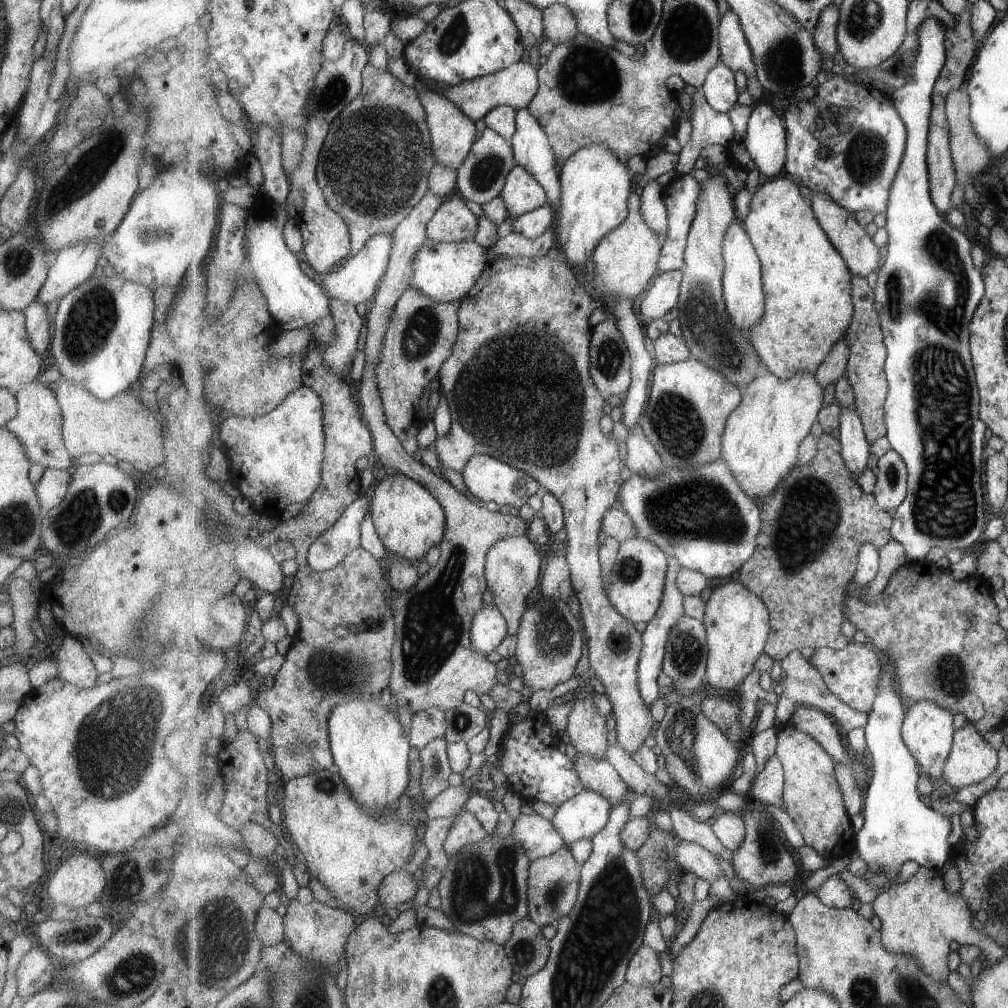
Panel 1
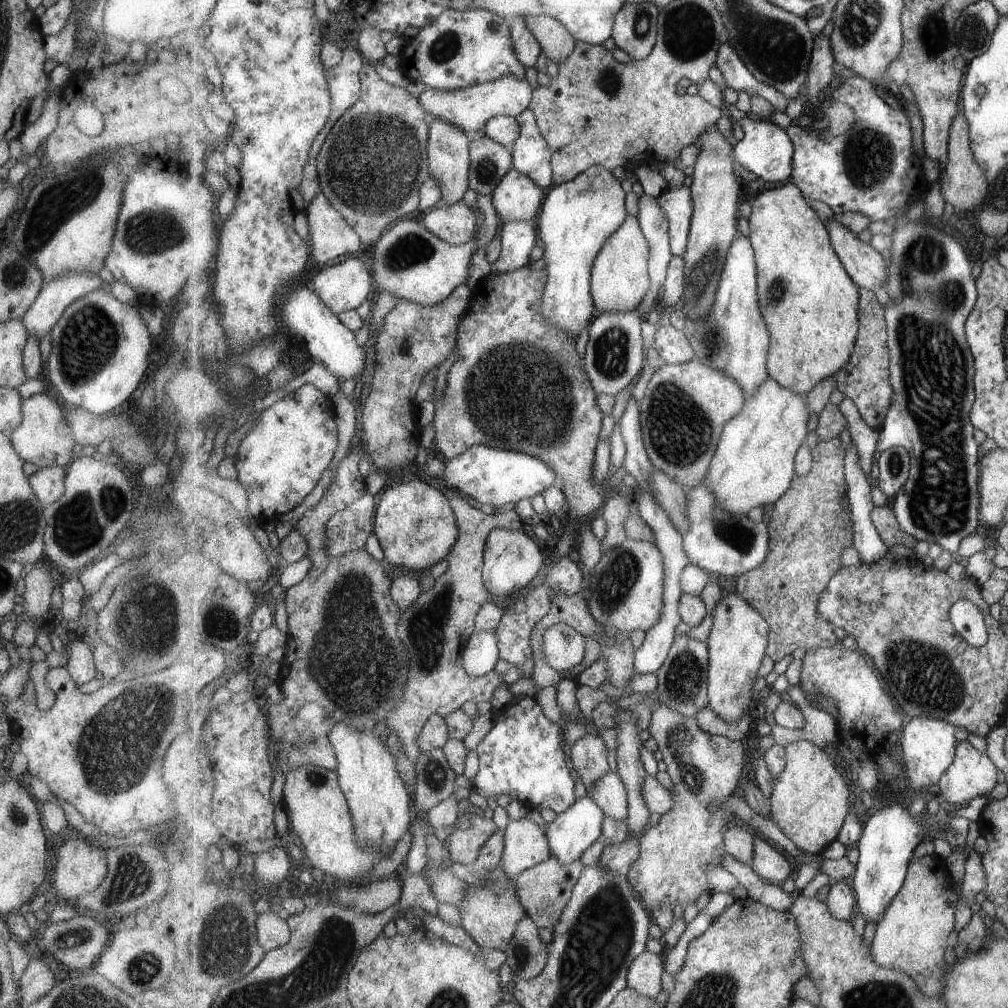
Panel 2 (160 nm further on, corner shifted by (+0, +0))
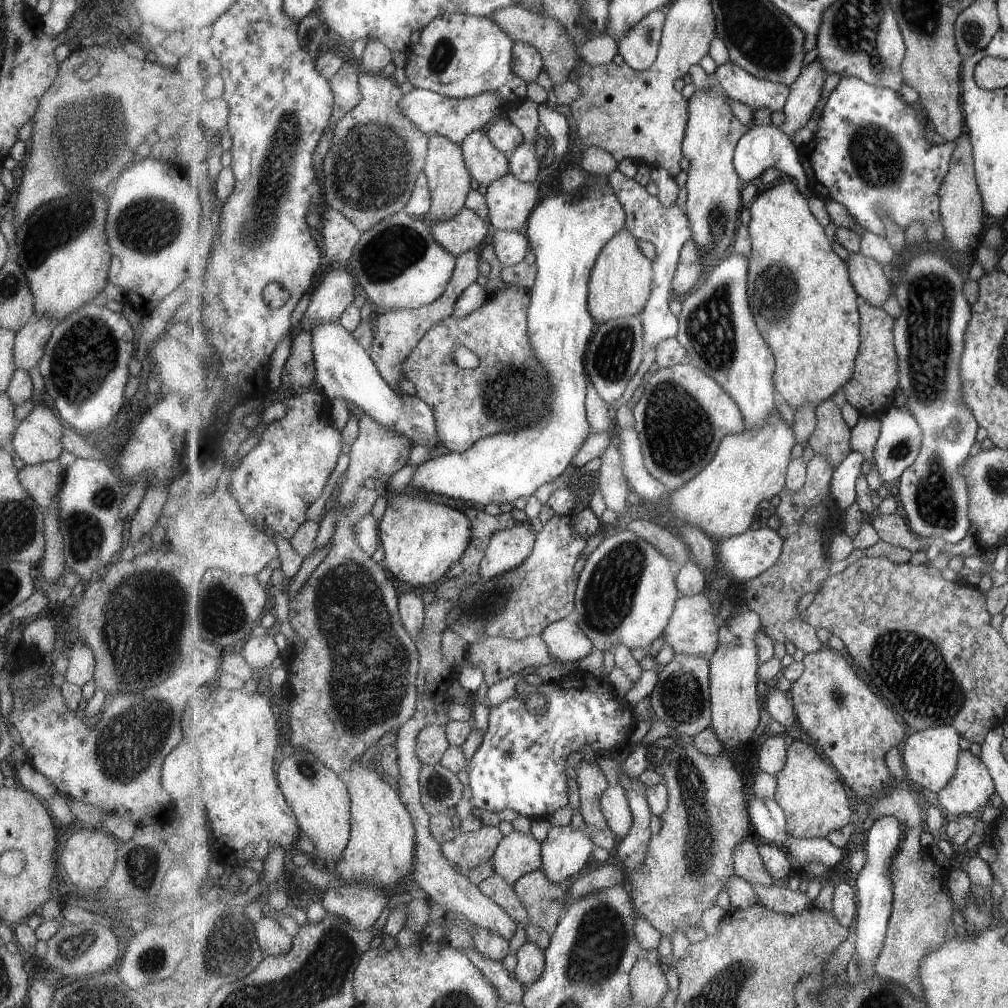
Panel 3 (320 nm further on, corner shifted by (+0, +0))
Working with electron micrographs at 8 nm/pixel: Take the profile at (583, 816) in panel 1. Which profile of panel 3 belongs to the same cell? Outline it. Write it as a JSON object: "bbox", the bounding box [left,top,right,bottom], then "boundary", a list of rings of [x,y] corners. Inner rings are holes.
{"bbox":[541,825,597,883],"boundary":[[[561,825],[548,832],[542,841],[541,870],[554,883],[574,880],[577,872],[585,868],[597,847],[589,838],[590,830],[575,830],[573,826]]]}

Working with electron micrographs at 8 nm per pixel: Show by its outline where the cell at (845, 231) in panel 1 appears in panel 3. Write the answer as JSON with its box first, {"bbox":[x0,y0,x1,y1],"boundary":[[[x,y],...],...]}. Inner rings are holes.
{"bbox":[848,253,895,306],"boundary":[[[863,253],[849,254],[848,269],[857,292],[873,306],[883,306],[889,296],[895,294],[895,287],[885,274],[885,266]]]}

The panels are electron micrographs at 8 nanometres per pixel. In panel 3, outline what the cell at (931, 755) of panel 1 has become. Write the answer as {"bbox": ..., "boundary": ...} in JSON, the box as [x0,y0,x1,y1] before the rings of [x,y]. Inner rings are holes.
{"bbox":[901,725,962,794],"boundary":[[[951,725],[931,727],[924,731],[912,731],[901,752],[907,772],[906,778],[938,794],[956,776],[962,751],[959,746],[961,737],[960,731]]]}

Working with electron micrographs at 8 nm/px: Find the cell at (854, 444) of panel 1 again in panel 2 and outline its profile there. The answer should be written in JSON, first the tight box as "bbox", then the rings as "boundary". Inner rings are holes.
{"bbox":[845,444,890,564],"boundary":[[[853,444],[847,449],[845,459],[846,483],[849,502],[851,503],[851,520],[854,530],[854,548],[859,552],[862,562],[873,564],[889,554],[890,547],[885,544],[878,526],[872,519],[875,508],[871,487],[874,479],[865,474],[859,466],[859,454]]]}

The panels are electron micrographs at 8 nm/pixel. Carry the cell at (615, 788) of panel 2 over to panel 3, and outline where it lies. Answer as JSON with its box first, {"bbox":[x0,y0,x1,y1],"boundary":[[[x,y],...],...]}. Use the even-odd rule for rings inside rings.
{"bbox":[602,784,634,841],"boundary":[[[618,784],[610,786],[604,792],[602,810],[617,841],[627,837],[633,828],[634,814],[632,813],[627,791],[623,786]]]}

